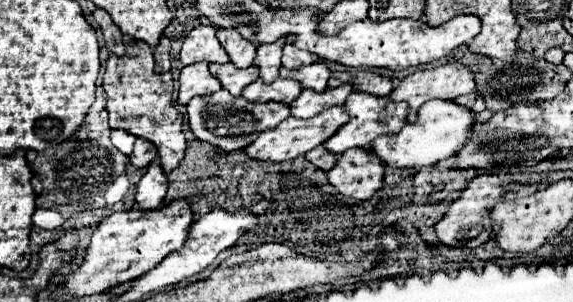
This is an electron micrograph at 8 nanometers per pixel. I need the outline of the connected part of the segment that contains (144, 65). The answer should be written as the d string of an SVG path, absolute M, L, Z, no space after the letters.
M123 36L123 44L125 56L111 54L107 60L107 74L103 78L109 124L111 128L123 128L135 136L153 142L159 152L159 164L167 174L179 166L185 154L183 114L173 106L173 78L169 74L153 72L153 52L145 42Z

